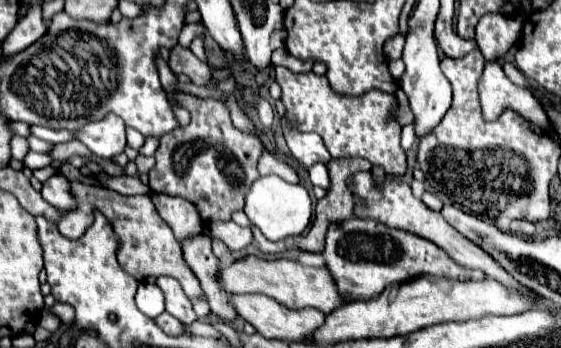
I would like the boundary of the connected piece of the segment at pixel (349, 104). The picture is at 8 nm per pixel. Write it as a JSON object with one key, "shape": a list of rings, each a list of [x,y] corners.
{"shape":[[[274,66],[274,76],[282,88],[282,104],[290,126],[300,132],[318,132],[334,158],[360,156],[384,168],[388,176],[402,176],[406,172],[406,154],[400,148],[400,124],[394,116],[398,108],[394,94],[368,90],[358,98],[342,98],[342,94],[330,90],[326,76],[314,72],[294,74],[284,66]]]}

